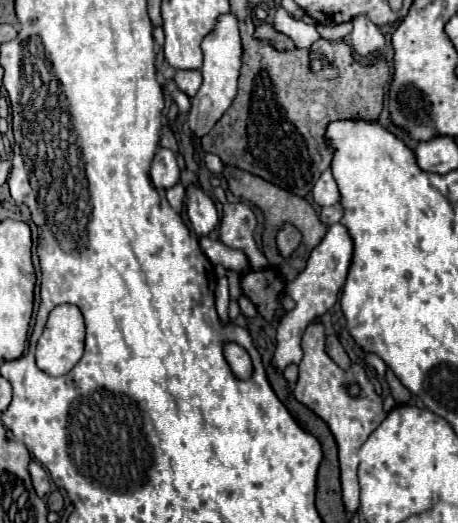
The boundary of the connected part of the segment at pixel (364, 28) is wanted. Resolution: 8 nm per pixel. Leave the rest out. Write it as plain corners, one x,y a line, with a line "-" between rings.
367,16
353,18
353,32
351,32
351,46
355,56
373,58
385,48
385,36
381,34
379,26
375,26

